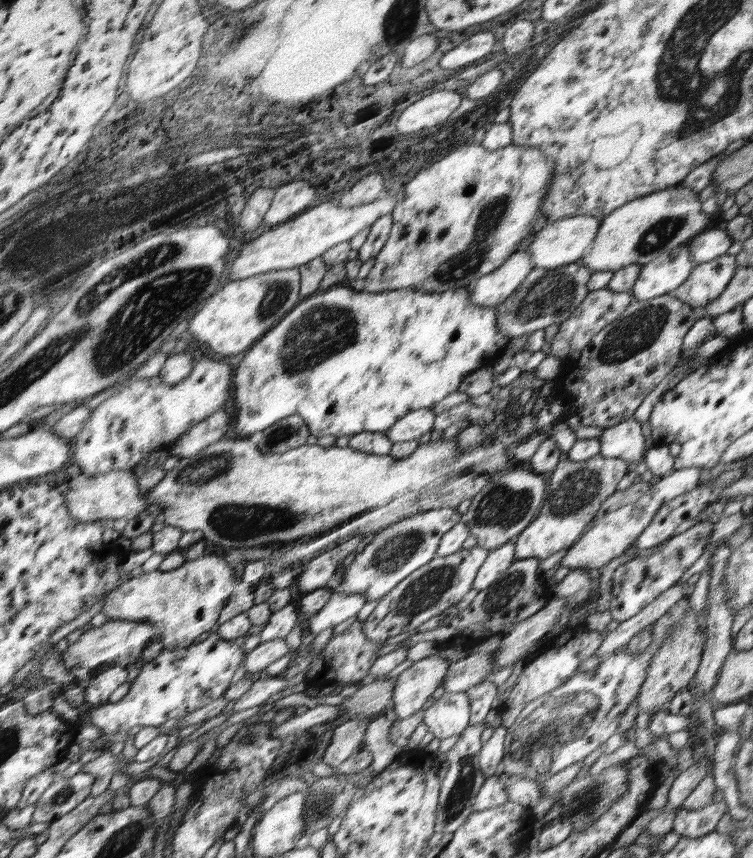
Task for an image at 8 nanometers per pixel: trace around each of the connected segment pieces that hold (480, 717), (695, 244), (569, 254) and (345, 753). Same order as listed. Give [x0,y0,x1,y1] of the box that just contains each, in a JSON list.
[[466,676,498,726],[684,227,735,265],[528,215,602,269],[321,719,369,768]]

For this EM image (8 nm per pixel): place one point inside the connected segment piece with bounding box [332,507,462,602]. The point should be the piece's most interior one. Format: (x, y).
(395, 552)

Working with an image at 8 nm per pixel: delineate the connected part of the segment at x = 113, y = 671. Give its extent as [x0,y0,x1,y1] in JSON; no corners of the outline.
[86,664,130,706]

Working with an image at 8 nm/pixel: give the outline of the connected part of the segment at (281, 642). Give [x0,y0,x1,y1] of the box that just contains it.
[245,638,290,677]

